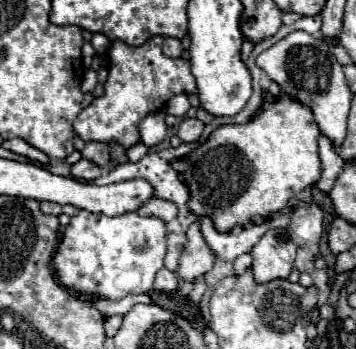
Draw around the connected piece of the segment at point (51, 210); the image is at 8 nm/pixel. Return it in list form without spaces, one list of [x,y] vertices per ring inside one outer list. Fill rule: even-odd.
[[[42,201],[42,203],[40,203],[40,209],[42,209],[46,215],[60,215],[60,213],[76,215],[76,213],[78,213],[78,209],[72,207],[72,205],[58,205],[58,203],[52,203],[52,201]]]

